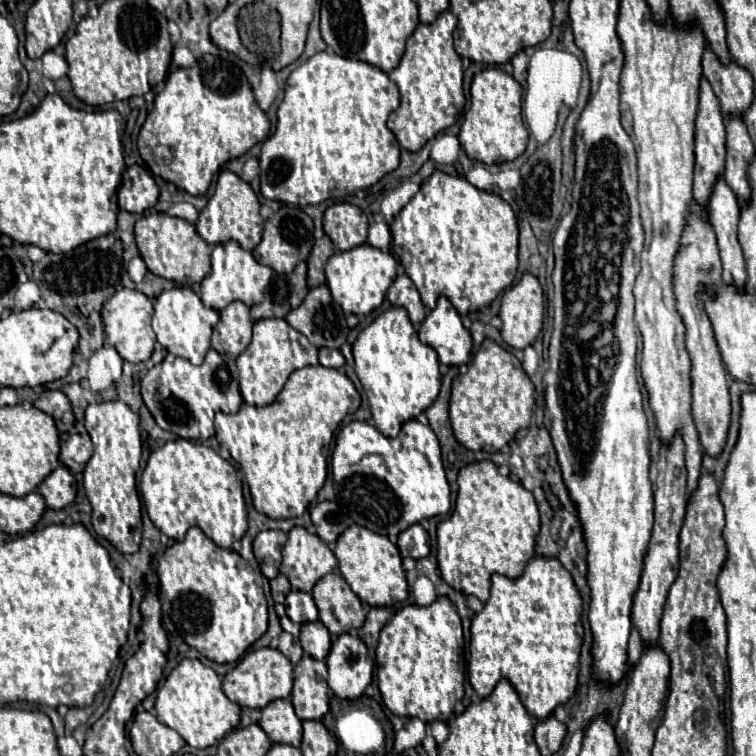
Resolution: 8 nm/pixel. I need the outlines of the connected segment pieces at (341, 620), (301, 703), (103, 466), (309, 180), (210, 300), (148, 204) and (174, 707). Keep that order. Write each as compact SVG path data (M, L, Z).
M333 572L315 584L313 600L319 610L319 620L333 636L355 632L365 624L361 600L349 588L343 576L339 576L339 572Z
M307 654L301 658L295 666L291 702L301 720L321 720L329 712L327 666L323 660L315 660Z
M101 402L87 406L85 428L93 440L95 452L83 472L85 492L93 506L91 524L95 532L109 540L117 552L135 554L141 546L141 502L135 488L135 472L141 462L139 416L123 402Z
M329 48L299 64L285 86L285 98L277 110L277 130L261 148L261 194L267 200L295 206L321 204L329 198L345 198L377 184L399 166L399 142L385 126L389 114L399 108L399 88L379 68L347 60Z
M233 240L219 244L219 246L215 246L215 250L211 254L211 266L213 266L211 274L201 282L201 302L207 308L221 312L223 308L227 308L235 300L239 300L247 306L255 306L255 304L263 302L263 294L265 294L265 288L269 286L273 270L267 266L261 266L253 258L251 252L243 250Z
M129 166L123 174L123 182L119 188L119 208L131 214L143 214L153 208L159 198L159 188L143 166Z
M191 658L181 660L167 676L163 688L157 692L155 710L157 718L169 728L177 730L193 748L207 748L217 744L225 734L233 732L241 720L241 708L223 694L221 678L215 674L215 670Z

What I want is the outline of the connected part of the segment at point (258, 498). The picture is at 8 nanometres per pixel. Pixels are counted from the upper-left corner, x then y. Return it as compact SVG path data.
M333 368L295 370L277 400L257 408L243 404L237 414L215 414L217 440L245 472L257 512L281 520L301 516L317 498L327 476L327 454L335 430L361 404L353 382Z

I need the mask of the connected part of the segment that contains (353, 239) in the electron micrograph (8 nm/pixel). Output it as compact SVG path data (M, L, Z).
M337 202L325 210L323 230L331 238L333 246L341 252L347 252L355 246L365 244L367 240L367 216L361 208Z

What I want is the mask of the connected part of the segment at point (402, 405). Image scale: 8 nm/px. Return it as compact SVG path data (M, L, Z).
M391 308L377 316L353 344L355 372L369 398L369 407L377 430L395 438L407 420L415 420L425 412L439 394L441 374L439 360L433 348L421 344L415 328L403 308Z

